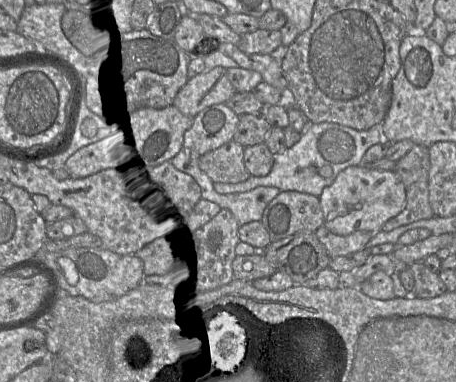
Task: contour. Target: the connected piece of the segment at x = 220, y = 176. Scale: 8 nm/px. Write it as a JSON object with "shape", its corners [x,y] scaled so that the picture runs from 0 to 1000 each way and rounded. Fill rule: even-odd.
{"shape":[[[502,369],[436,408],[434,435],[467,479],[526,479],[550,458],[533,427],[535,385]]]}

